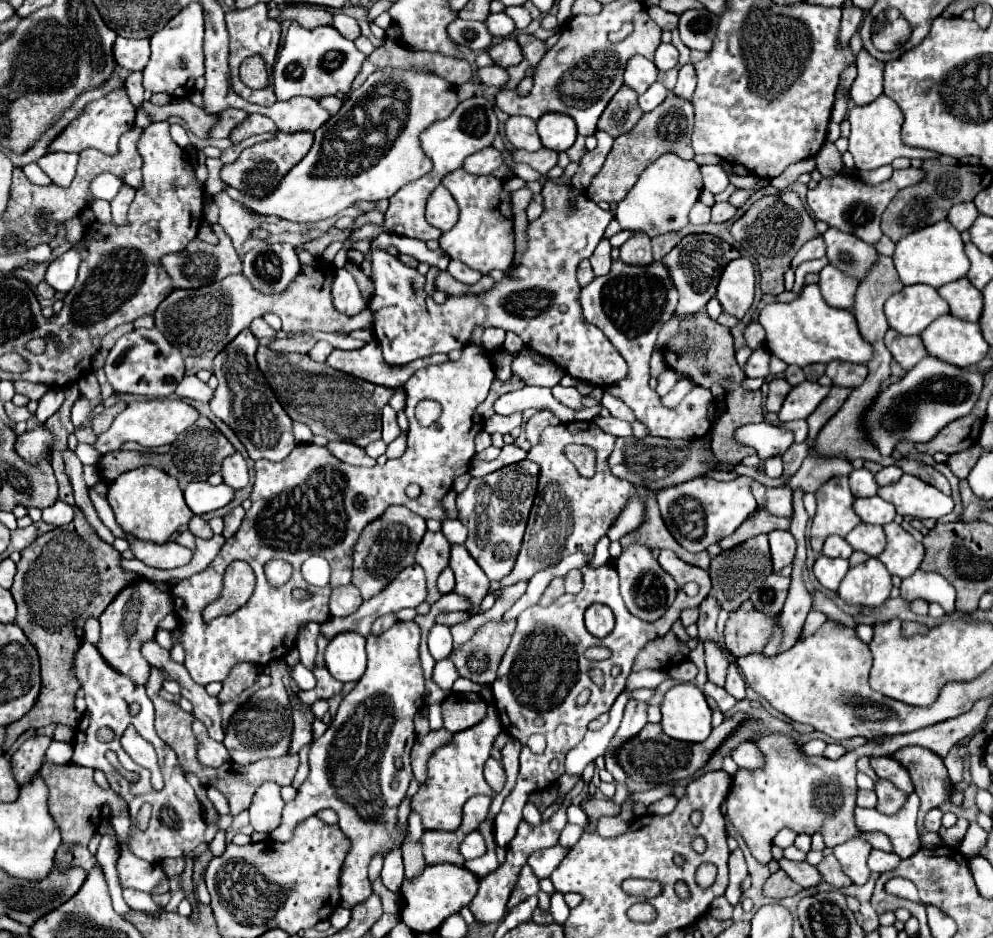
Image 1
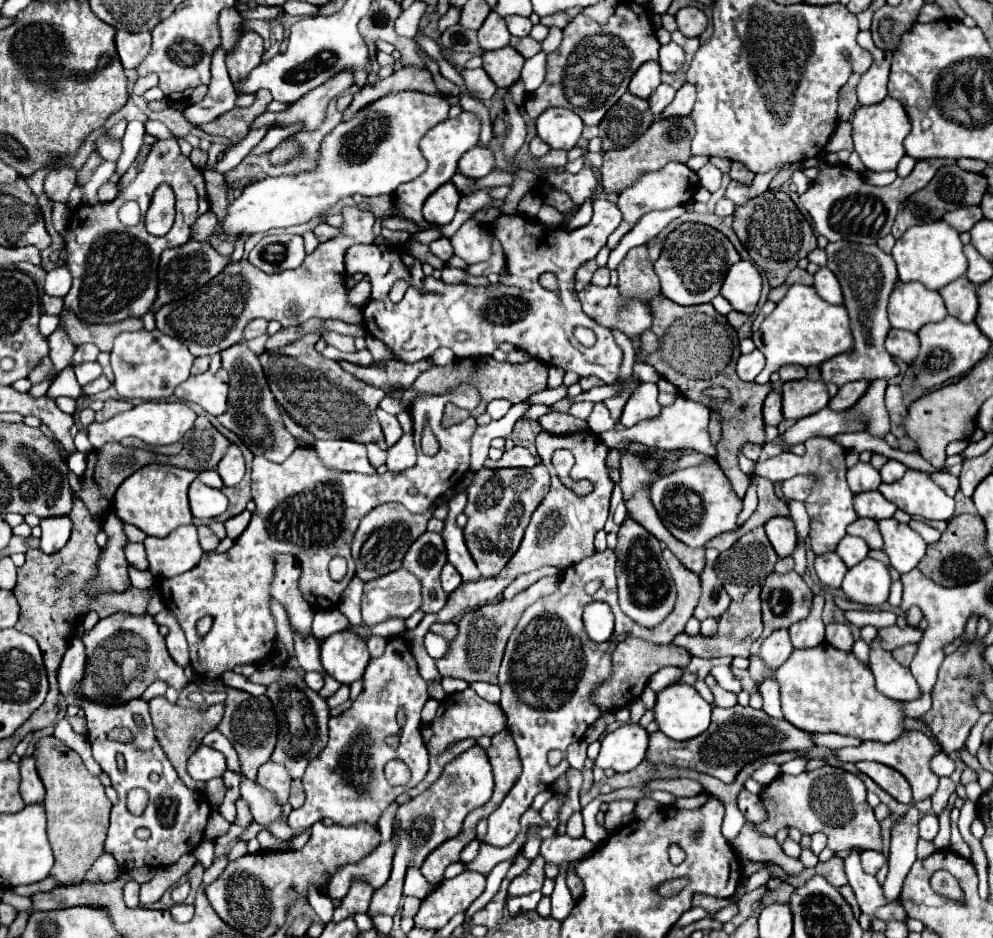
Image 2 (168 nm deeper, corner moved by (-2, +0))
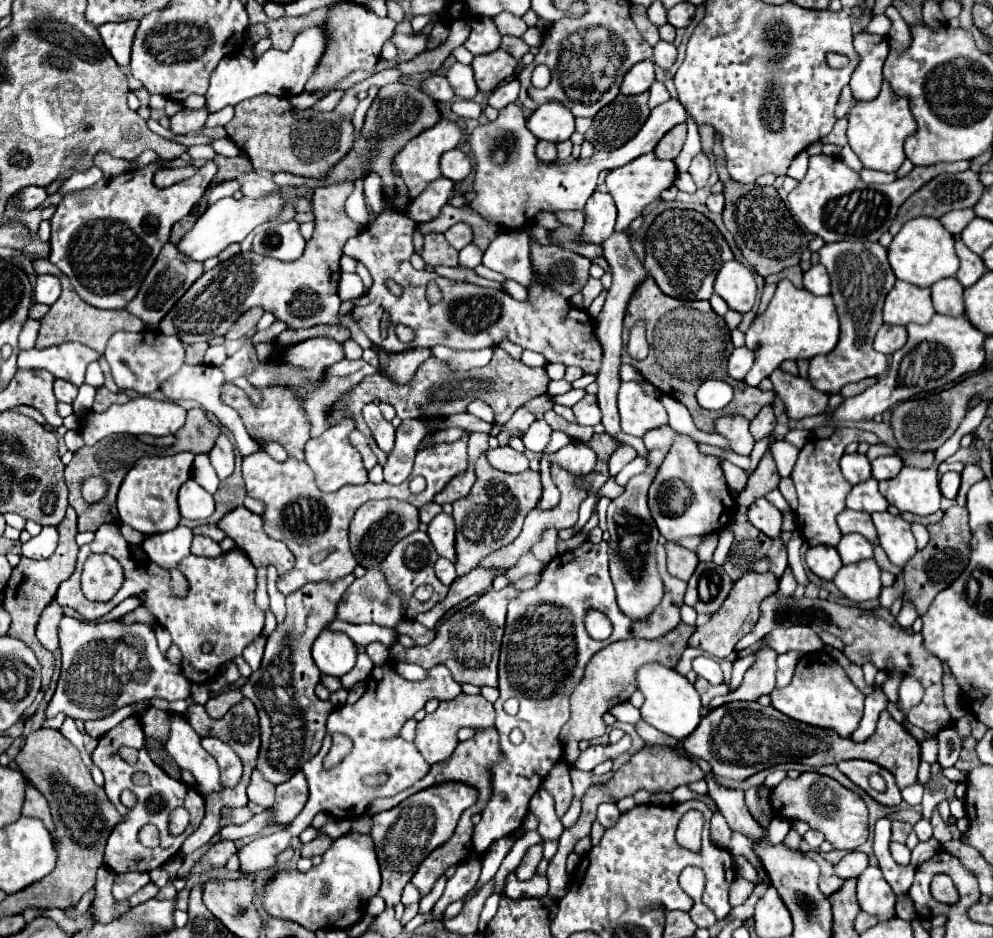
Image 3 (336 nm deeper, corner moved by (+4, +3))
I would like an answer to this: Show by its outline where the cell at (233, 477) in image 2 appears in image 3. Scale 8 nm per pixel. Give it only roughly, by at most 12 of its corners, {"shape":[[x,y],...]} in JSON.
{"shape":[[219,435],[209,451],[219,479],[233,473],[235,453],[227,435]]}

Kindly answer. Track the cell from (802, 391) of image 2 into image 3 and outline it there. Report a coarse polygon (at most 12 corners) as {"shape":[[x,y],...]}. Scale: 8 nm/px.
{"shape":[[781,369],[771,383],[791,419],[821,415],[829,397]]}

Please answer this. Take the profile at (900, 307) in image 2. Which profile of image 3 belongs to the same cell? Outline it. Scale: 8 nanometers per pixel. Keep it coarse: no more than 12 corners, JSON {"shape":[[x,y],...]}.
{"shape":[[897,281],[883,307],[891,325],[929,323],[931,291]]}

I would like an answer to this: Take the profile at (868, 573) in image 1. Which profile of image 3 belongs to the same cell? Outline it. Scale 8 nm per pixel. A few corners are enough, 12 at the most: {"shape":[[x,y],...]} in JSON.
{"shape":[[873,559],[843,565],[833,583],[847,599],[879,597],[879,565]]}

